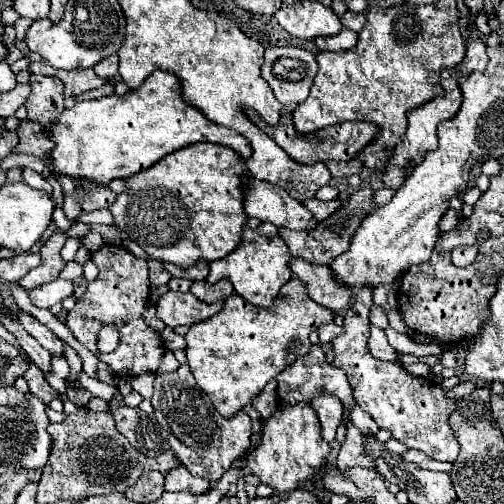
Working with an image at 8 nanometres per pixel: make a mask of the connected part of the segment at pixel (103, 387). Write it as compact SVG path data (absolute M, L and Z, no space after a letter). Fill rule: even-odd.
M84 372L78 374L78 380L80 380L80 384L84 384L84 388L88 388L92 392L92 396L102 398L106 401L110 401L114 394L118 392L117 387L104 384L104 382L98 382L98 380L92 380Z

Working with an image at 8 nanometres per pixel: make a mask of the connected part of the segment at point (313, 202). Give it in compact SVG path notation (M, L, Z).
M310 198L306 200L306 208L318 218L318 220L326 220L330 214L336 212L336 208L342 206L342 200L330 200L330 202L322 202L322 200L316 200L316 198Z

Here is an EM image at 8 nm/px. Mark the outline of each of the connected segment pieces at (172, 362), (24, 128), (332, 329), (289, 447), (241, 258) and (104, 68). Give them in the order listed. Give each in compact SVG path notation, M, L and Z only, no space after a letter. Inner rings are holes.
M166 352L162 357L162 364L158 368L159 373L169 373L174 372L179 367L179 362L174 357L172 352Z
M22 120L16 132L18 132L20 142L16 144L14 152L34 154L40 160L44 160L46 164L50 164L50 152L54 148L54 142L46 134L46 130L40 128L40 124L32 124L30 120Z
M328 322L328 324L322 324L318 328L318 336L320 336L320 344L326 344L330 342L334 336L338 336L342 332L342 326L336 326L334 322Z
M308 402L280 408L264 422L260 446L246 452L246 464L250 466L252 474L256 474L262 484L272 486L276 494L296 490L300 488L300 482L316 478L318 470L322 470L326 462L326 456L330 454L330 444L324 442L320 430L316 410Z
M262 224L256 230L246 228L242 234L240 246L230 252L228 256L210 262L210 274L206 278L208 284L216 284L218 280L230 280L234 286L234 292L256 306L270 306L272 300L278 296L280 288L286 284L286 280L292 278L292 272L288 268L290 252L286 242L278 236L278 228L274 224Z
M112 54L112 56L104 58L102 62L98 62L94 66L94 72L102 78L116 78L116 74L118 74L118 56Z

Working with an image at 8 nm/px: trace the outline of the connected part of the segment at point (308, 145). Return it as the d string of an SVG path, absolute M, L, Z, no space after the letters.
M244 107L243 110L262 132L266 132L292 160L296 160L300 164L316 164L316 162L328 162L328 160L336 160L336 162L338 160L344 160L344 162L352 160L378 134L378 130L376 130L378 126L370 124L370 122L340 122L340 124L326 126L326 128L320 128L320 130L310 132L310 134L300 134L294 130L294 122L292 122L290 114L280 116L276 126L268 126L266 122L260 120L260 117L252 109Z

